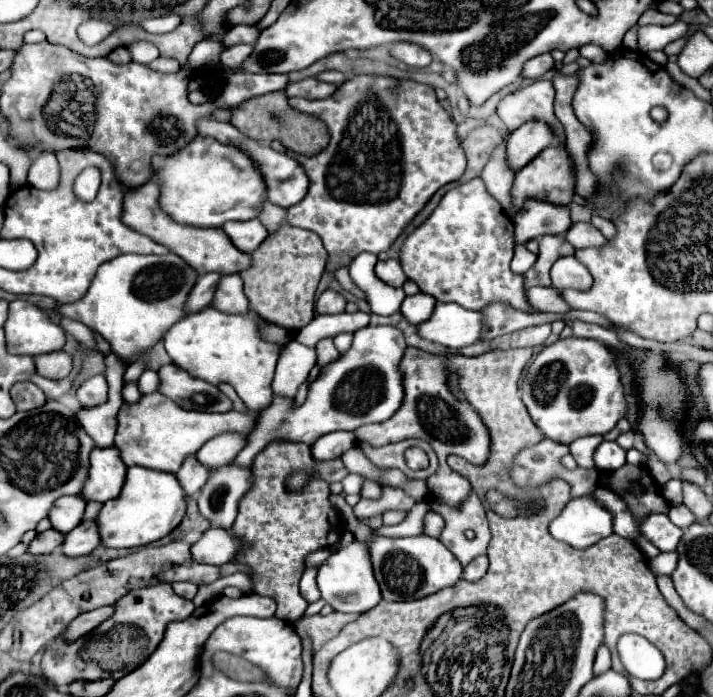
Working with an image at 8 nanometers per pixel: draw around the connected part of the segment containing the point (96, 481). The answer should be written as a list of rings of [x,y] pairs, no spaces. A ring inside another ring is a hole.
[[[116,447],[110,449],[94,449],[90,453],[90,469],[80,491],[84,501],[106,503],[118,497],[122,489],[122,481],[126,477],[126,465],[120,459],[120,451]]]

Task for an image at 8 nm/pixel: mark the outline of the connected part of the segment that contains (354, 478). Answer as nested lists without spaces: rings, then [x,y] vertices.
[[[350,473],[342,479],[342,485],[344,485],[344,493],[360,493],[360,487],[362,487],[362,479],[360,475],[356,473]]]

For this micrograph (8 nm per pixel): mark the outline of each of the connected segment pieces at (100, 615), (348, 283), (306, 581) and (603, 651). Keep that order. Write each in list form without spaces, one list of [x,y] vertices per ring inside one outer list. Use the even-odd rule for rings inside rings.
[[[98,607],[98,609],[90,611],[90,613],[78,615],[78,617],[76,617],[74,621],[70,621],[68,627],[60,633],[60,639],[66,641],[66,643],[72,643],[72,641],[80,639],[82,635],[90,633],[90,629],[98,627],[106,617],[110,617],[112,609],[114,609],[114,607]]]
[[[342,267],[342,269],[338,269],[336,273],[336,279],[338,279],[338,283],[346,289],[346,291],[350,291],[350,293],[354,293],[356,297],[360,297],[360,299],[364,299],[364,293],[352,283],[352,279],[350,279],[350,275],[348,275],[348,267]]]
[[[306,569],[304,575],[302,575],[302,581],[300,581],[300,593],[302,597],[308,601],[308,603],[314,603],[320,599],[320,593],[318,593],[318,587],[316,587],[316,569]]]
[[[602,645],[596,653],[596,661],[594,661],[594,675],[600,675],[602,671],[610,669],[610,651],[606,645]]]

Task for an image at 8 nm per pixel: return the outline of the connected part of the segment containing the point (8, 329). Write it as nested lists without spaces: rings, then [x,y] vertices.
[[[12,301],[4,323],[6,349],[12,355],[42,355],[64,349],[64,331],[50,321],[36,305]]]

